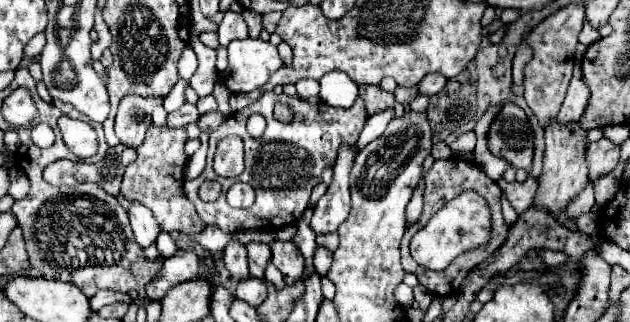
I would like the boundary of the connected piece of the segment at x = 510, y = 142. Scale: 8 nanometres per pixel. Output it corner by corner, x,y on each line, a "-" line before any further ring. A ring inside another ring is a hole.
503,104
489,126
487,148
515,168
531,168
533,132
525,112
515,104

